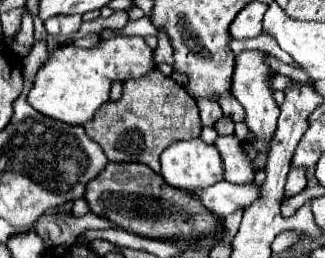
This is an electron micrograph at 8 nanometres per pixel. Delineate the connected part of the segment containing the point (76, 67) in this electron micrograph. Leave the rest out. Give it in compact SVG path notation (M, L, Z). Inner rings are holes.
M113 37L101 41L95 49L67 45L57 49L53 57L37 71L37 81L27 95L27 101L33 109L49 115L51 119L69 125L83 125L103 103L109 101L109 89L113 81L143 77L153 67L153 51L143 41L143 37Z

